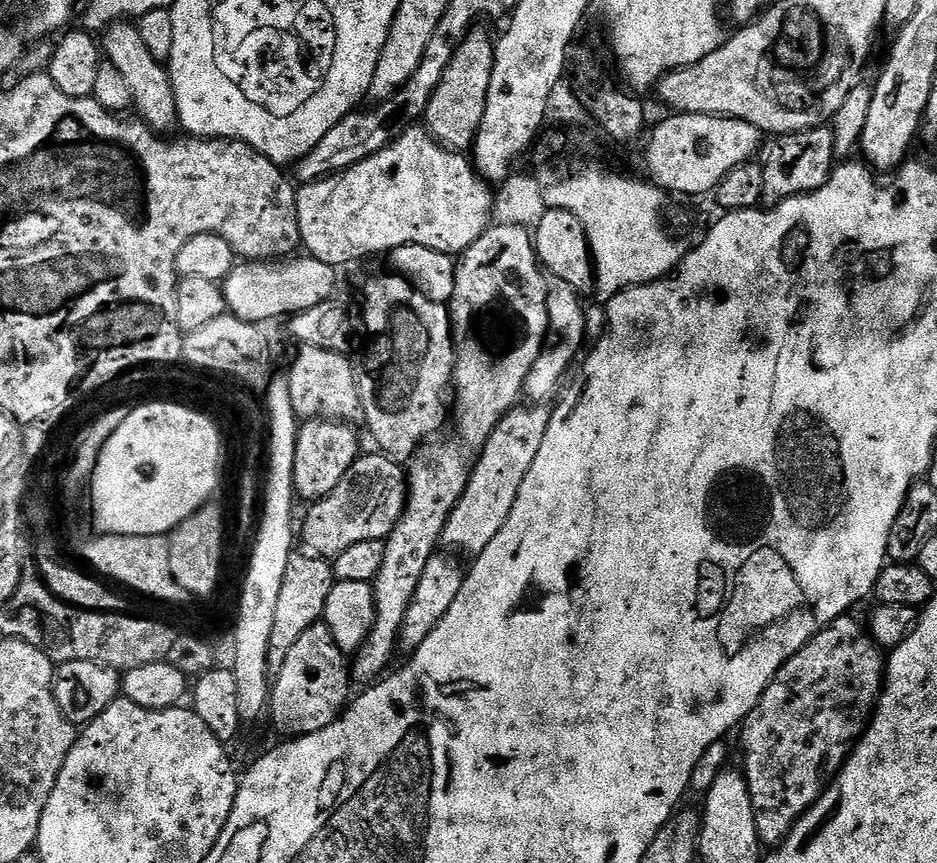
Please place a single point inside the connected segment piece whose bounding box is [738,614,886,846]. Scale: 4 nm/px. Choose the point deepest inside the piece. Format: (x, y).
(795, 741)

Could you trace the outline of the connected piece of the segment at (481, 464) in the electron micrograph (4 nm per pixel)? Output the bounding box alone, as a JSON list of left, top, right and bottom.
[443,406,552,554]

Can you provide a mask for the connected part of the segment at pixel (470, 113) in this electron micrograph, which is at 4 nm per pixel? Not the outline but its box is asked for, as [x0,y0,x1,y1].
[422,26,495,154]

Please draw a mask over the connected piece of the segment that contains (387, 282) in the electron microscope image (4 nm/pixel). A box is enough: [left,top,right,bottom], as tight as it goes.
[362,274,456,462]

